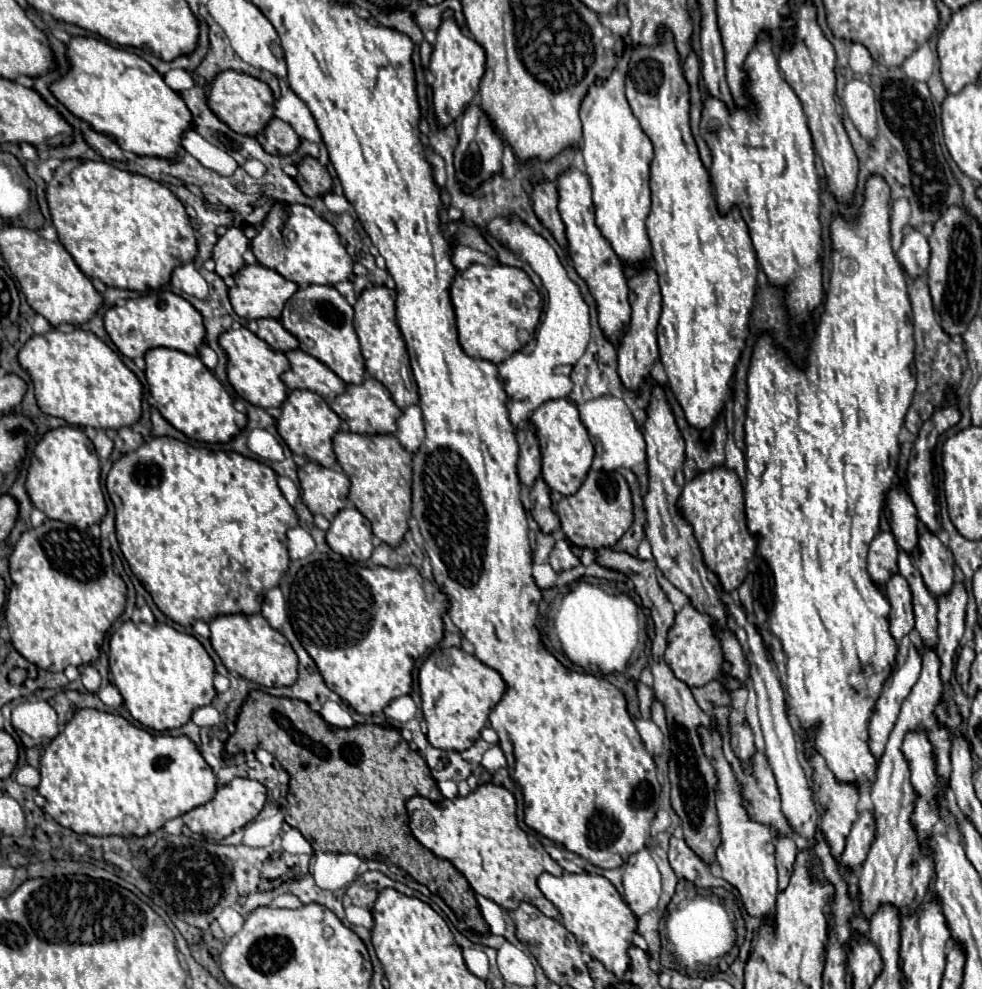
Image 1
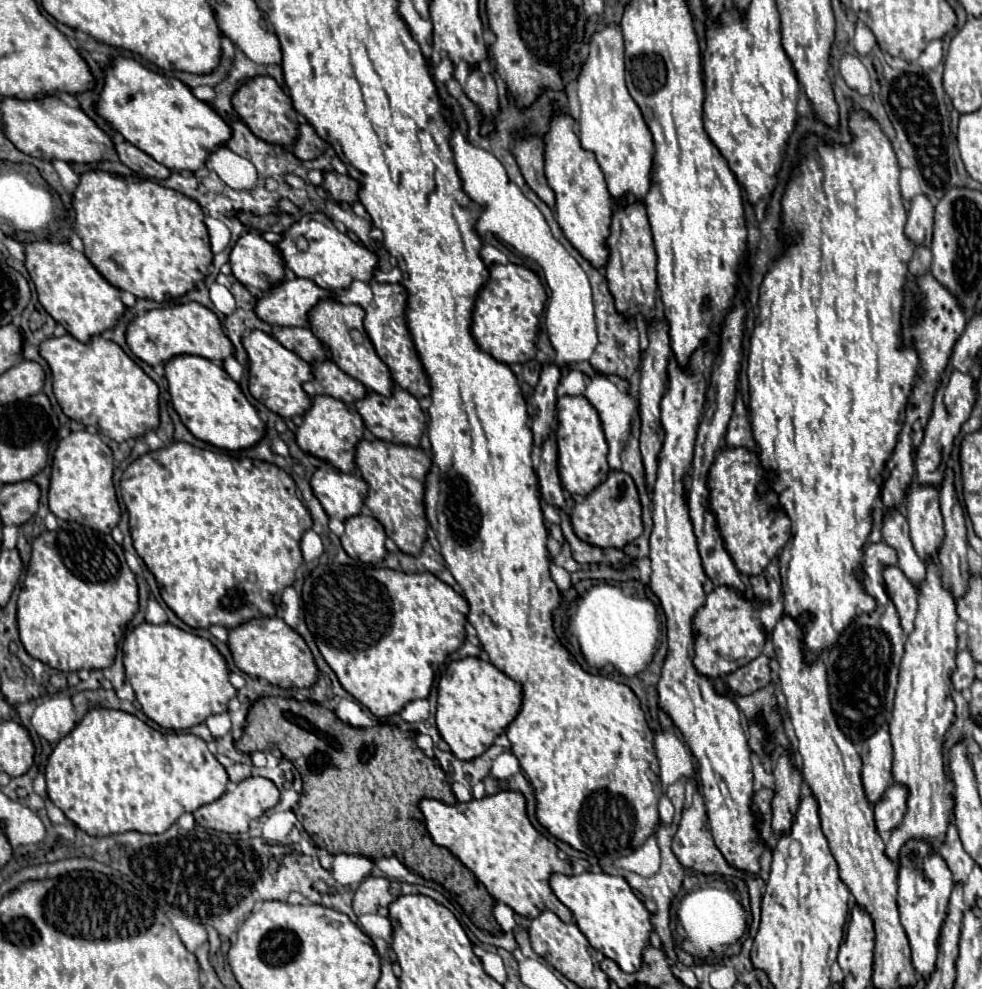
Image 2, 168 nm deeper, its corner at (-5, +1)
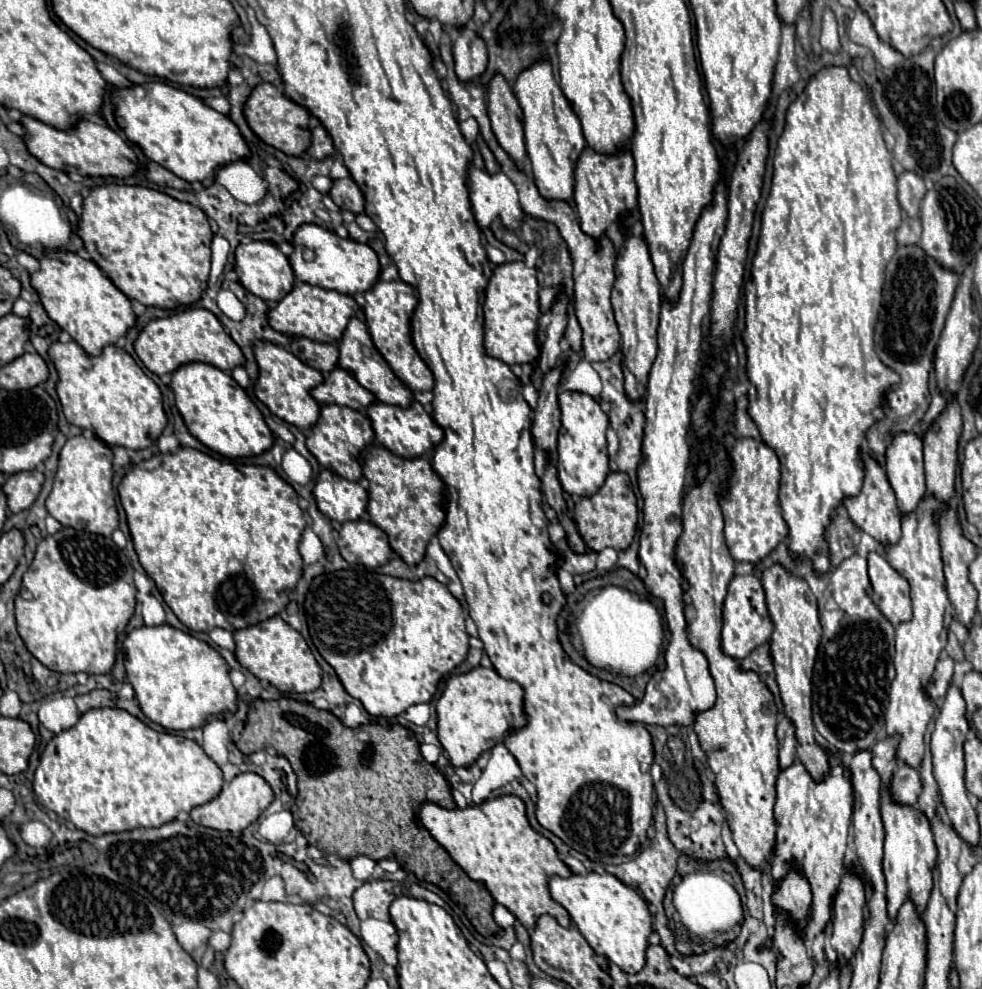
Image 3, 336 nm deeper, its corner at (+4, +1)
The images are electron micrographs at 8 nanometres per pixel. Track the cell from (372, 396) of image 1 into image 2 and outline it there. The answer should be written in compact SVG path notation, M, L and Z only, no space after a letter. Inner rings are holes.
M392 387L390 397L368 391L364 399L354 401L354 407L356 407L356 411L360 413L360 417L364 421L364 427L374 437L378 437L382 441L390 441L390 443L404 443L404 445L418 447L420 435L422 435L422 431L426 427L426 419L424 419L424 413L422 413L418 401L408 391L404 391L400 387Z

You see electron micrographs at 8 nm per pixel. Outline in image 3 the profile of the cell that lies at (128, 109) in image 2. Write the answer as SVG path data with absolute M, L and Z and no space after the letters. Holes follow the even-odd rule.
M165 81L115 89L113 103L117 105L117 123L125 129L127 139L141 147L147 159L167 167L189 183L215 179L215 173L221 167L251 157L251 149L239 127L227 115L217 113L201 99L179 87L171 87Z

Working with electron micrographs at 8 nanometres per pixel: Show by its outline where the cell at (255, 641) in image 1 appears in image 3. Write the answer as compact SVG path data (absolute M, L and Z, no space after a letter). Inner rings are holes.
M279 615L235 633L235 655L239 663L257 679L269 681L283 693L309 693L321 687L321 667L315 661L303 635L287 625Z

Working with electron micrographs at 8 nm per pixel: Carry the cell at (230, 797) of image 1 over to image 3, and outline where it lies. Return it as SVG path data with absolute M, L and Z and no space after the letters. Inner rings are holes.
M241 773L233 781L229 781L215 799L191 809L191 819L203 827L211 827L217 831L243 831L253 821L257 821L261 811L267 809L273 799L273 789L263 777L259 777L257 773Z

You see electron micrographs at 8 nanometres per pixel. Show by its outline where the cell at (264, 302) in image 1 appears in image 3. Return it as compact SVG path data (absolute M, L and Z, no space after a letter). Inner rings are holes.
M297 283L295 289L285 295L277 307L269 311L269 325L285 333L289 337L307 337L317 343L333 343L337 345L343 337L343 331L351 317L355 317L361 311L361 307L355 303L353 297L343 295L339 291L327 291L323 287L315 287L309 283Z

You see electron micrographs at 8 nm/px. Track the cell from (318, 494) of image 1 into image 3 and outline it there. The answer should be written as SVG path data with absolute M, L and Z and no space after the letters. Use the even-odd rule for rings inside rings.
M327 469L321 471L313 495L317 499L319 511L339 523L361 519L369 503L367 489L361 483L347 481Z

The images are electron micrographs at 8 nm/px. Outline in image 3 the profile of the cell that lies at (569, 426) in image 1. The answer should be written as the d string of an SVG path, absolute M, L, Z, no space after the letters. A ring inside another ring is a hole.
M561 391L559 405L561 405L561 431L557 445L559 481L567 493L591 497L595 495L595 491L599 491L609 473L607 439L605 439L609 427L607 413L603 413L599 403L591 399L591 395L579 391Z

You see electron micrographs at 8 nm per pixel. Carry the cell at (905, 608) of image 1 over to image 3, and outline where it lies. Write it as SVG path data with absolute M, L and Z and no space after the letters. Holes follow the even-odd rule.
M873 551L867 557L869 563L869 579L871 579L871 599L879 607L879 611L893 623L899 625L911 619L911 597L909 583L903 579L887 559Z

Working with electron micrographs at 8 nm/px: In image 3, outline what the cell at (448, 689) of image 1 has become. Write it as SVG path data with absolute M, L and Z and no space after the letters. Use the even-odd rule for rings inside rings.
M475 667L465 675L451 677L437 703L437 735L453 767L469 767L491 747L503 743L513 731L527 725L523 711L523 689L503 679L497 671Z

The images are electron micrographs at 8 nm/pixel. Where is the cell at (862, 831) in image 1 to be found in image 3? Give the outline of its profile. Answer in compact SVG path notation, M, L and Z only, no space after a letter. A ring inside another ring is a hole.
M899 763L891 783L891 793L897 803L903 803L903 805L917 803L917 797L921 793L919 771L913 767L907 767L905 763Z

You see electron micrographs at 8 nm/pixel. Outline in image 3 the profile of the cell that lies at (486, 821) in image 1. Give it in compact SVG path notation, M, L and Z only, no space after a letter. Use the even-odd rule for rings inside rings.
M503 795L483 805L467 809L443 809L435 803L421 807L421 823L439 841L451 859L477 883L483 883L493 899L505 905L527 929L535 927L537 919L547 913L569 927L571 917L549 895L549 879L553 875L571 877L571 869L557 857L555 845L539 835L527 821L525 803L515 795Z

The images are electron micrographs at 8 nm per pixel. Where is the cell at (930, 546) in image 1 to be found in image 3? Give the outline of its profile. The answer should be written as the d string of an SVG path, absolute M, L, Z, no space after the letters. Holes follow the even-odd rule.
M913 431L893 435L885 451L885 471L901 511L913 511L925 495L923 443Z

